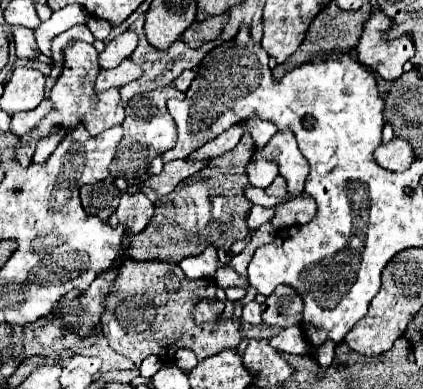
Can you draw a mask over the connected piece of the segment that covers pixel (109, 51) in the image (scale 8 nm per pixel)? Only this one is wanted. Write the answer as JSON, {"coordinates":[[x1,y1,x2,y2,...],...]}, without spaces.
{"coordinates":[[126,31,126,33,114,37,114,39,104,47,104,51,98,53,98,65,100,65,102,69,114,69,114,67,118,67,124,59,128,59,128,55,136,49,136,45,138,45,136,33]]}

